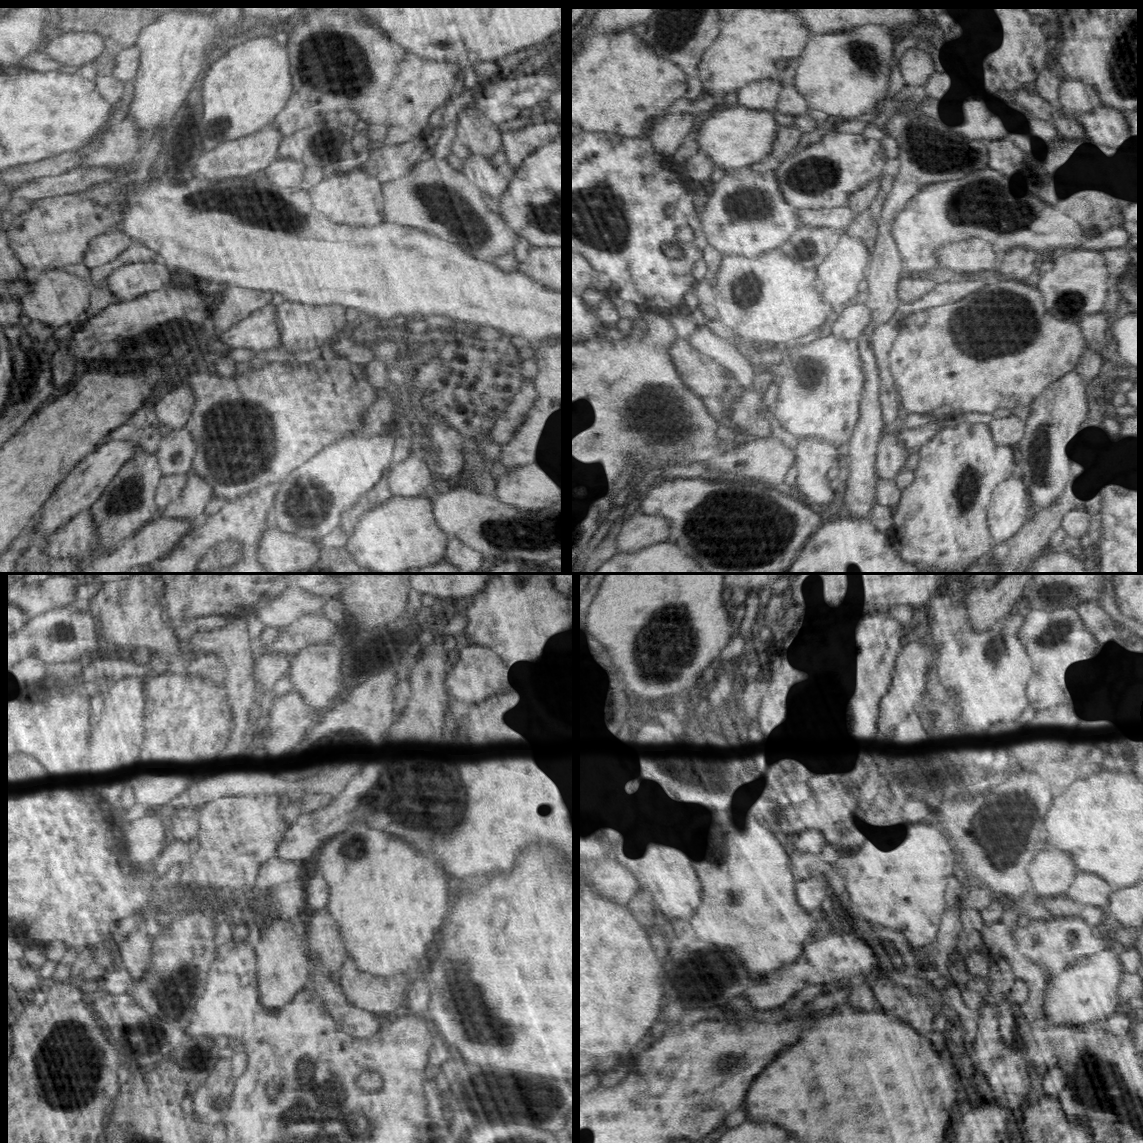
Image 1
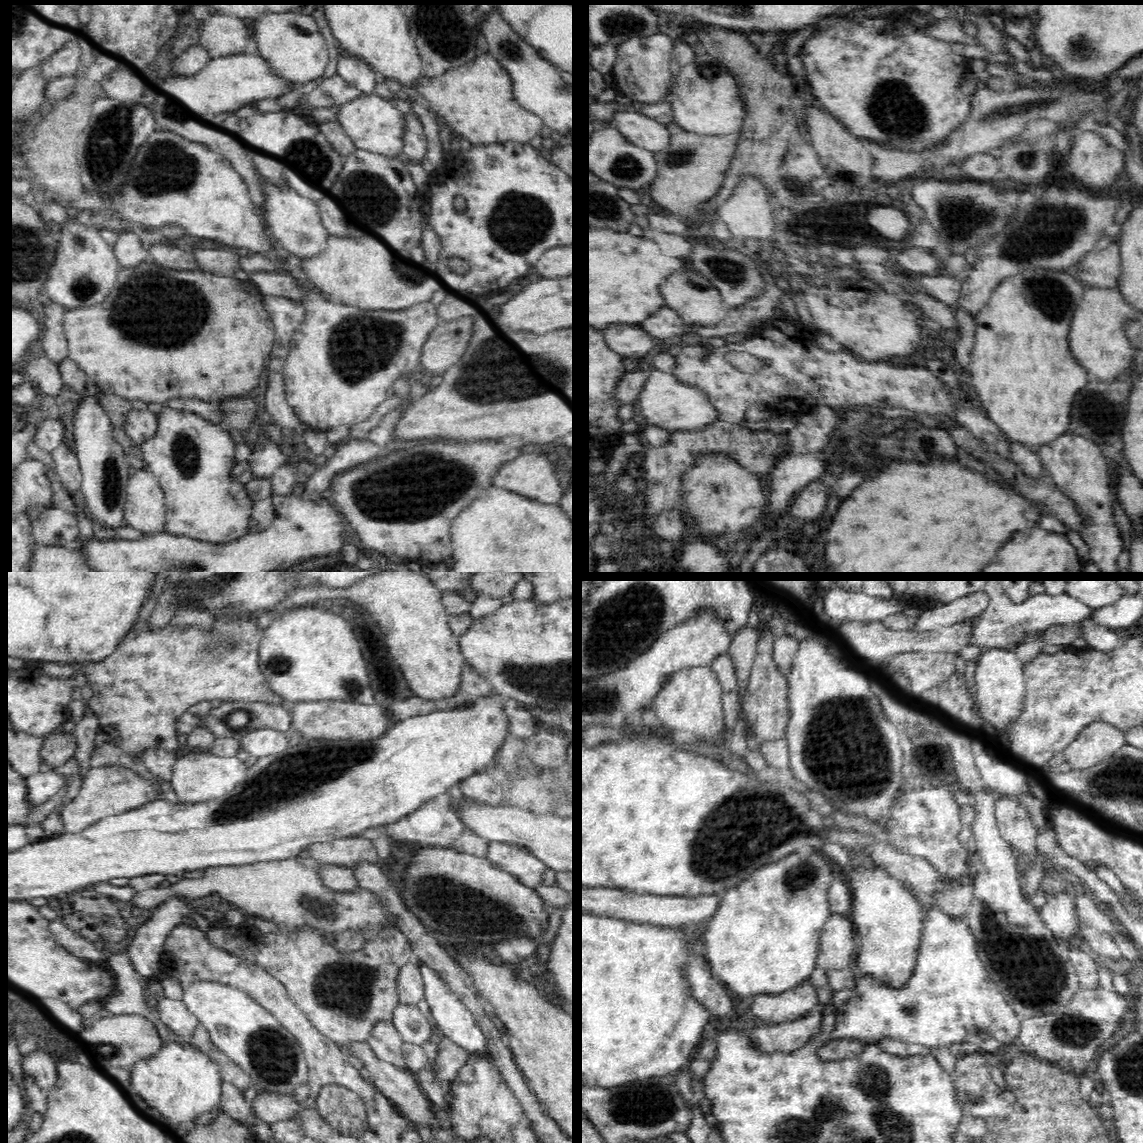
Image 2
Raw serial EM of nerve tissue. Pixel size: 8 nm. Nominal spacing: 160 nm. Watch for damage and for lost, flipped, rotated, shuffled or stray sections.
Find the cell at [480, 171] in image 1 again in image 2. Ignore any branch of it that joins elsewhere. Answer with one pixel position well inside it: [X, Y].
[45, 786]

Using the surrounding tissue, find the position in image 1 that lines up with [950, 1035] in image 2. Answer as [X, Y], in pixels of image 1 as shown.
[237, 1034]

